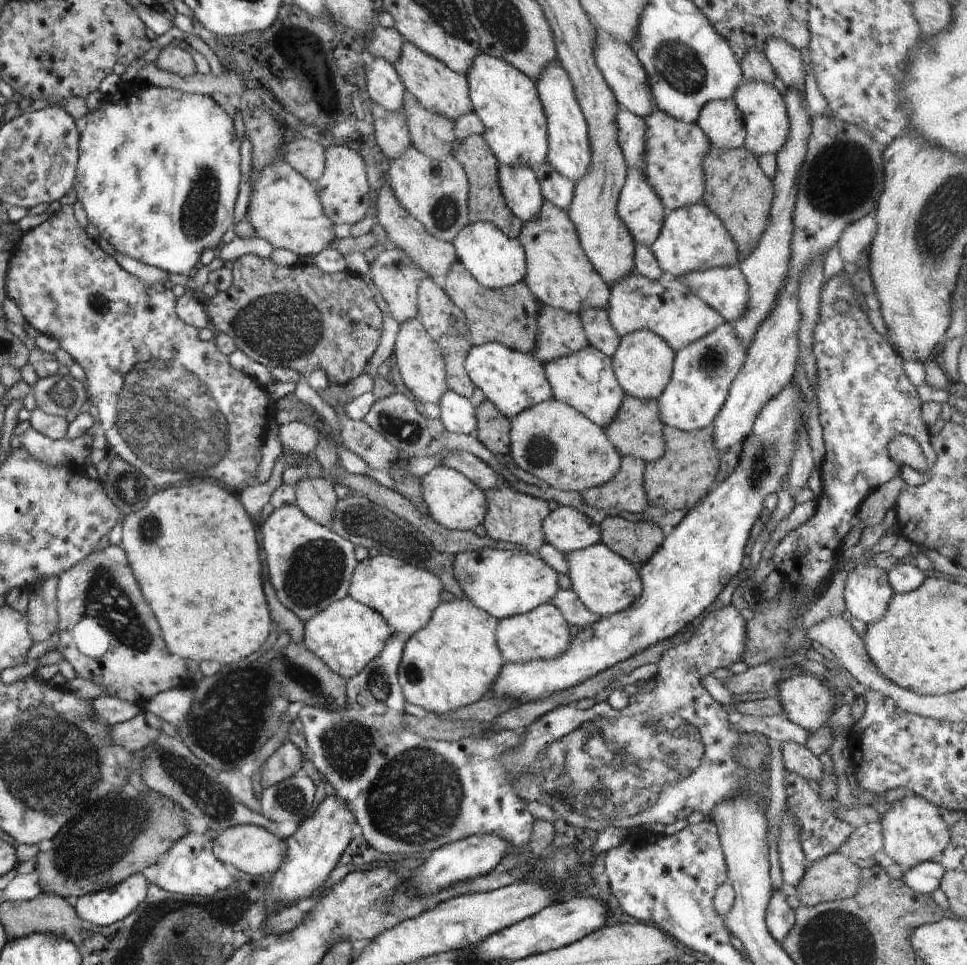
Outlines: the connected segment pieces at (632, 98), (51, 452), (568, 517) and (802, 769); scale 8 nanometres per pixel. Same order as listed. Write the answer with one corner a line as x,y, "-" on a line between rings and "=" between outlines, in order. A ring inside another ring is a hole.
597,30
594,50
596,66
612,89
619,104
636,116
647,117
655,108
654,98
652,98
652,90
648,84
648,75
636,58
632,47
626,42
618,42
618,40
610,38
609,34
602,32
602,30
=
30,428
22,435
22,447
32,454
32,458
38,458
40,462
48,462
52,466
60,464
84,464
84,460
90,454
90,446
93,443
93,436
85,434
68,440
64,437
60,440
50,440
34,428
=
560,505
542,522
545,542
569,553
601,542
600,527
575,507
=
784,741
780,746
782,762
789,772
796,772
802,778
820,783
824,778
824,766
817,756
814,756
806,746
794,741

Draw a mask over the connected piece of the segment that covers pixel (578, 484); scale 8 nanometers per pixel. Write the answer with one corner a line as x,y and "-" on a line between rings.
552,398
527,408
511,418
510,455
524,472
560,490
584,490
612,480
622,464
622,457
605,433
605,428
590,422
569,404

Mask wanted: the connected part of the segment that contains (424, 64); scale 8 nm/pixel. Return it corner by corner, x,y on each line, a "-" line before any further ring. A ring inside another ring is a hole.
404,41
400,56
396,58
393,67
404,83
405,90
412,93
426,110
434,110
454,121
460,118
462,114
468,114
470,110
473,110
466,76
450,70
440,60
436,60
430,54
416,48
412,42

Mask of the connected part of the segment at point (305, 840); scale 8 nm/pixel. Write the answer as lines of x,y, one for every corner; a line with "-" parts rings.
330,794
328,798
318,804
318,808
304,818
298,824
297,829
290,838
285,839
286,856
280,868
271,874
270,882
264,884
268,898
266,906
276,906
276,902
293,902
300,898
308,899
319,893
319,888
328,880
328,876
340,858
346,847
352,842
352,824
356,822
356,816
352,814
350,806
336,794

